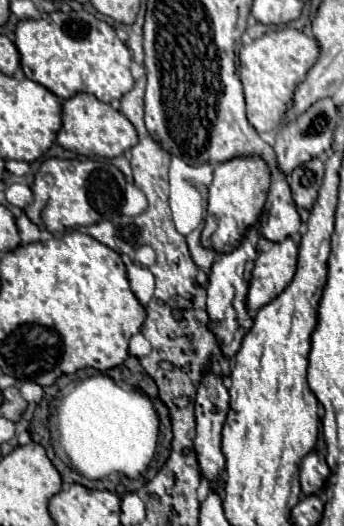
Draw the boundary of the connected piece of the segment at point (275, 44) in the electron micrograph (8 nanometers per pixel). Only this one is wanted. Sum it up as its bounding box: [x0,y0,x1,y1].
[239,27,319,133]

